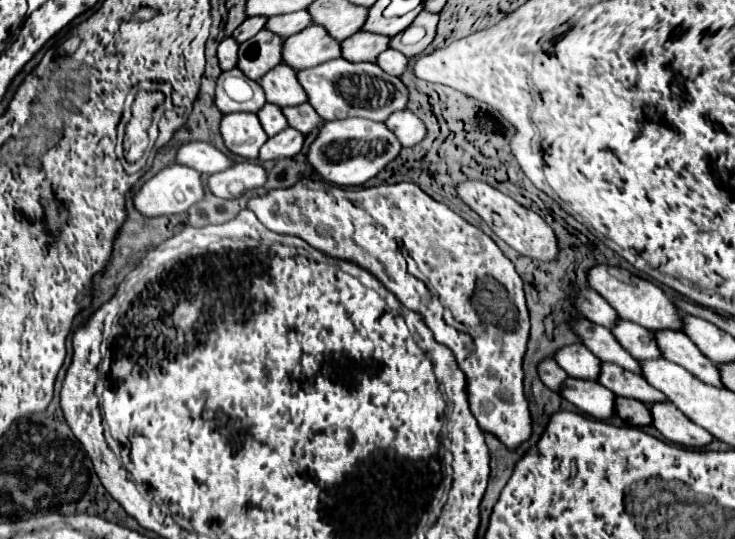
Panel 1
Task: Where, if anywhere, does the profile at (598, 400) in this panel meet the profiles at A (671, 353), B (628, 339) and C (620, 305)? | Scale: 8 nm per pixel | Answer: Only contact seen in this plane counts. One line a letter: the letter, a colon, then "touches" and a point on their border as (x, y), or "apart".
A: apart
B: apart
C: apart

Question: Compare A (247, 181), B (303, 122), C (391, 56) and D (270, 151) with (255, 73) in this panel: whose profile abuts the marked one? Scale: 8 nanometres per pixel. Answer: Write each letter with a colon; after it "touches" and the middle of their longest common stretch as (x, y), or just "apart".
A: apart
B: apart
C: apart
D: apart

